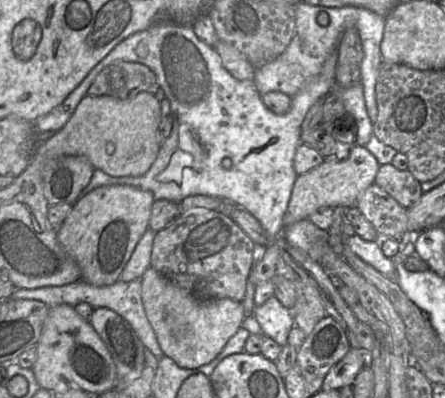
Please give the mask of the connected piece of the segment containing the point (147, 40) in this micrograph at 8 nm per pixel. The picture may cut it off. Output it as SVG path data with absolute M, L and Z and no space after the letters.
M154 24L136 32L118 43L67 98L48 114L34 121L39 133L57 132L70 119L81 99L100 71L115 60L138 62L148 66L156 75L163 95L169 100L173 126L168 138L161 144L150 169L140 176L113 177L94 169L88 185L81 195L104 185L131 185L153 193L155 200L166 199L180 203L193 195L215 196L246 210L253 215L273 238L279 237L283 229L283 216L287 210L293 185L298 174L294 169L294 157L301 143L301 125L309 109L323 99L334 87L338 50L335 48L324 62L319 75L296 95L291 97L291 108L284 115L276 115L263 103L253 81L235 79L223 66L215 49L198 39L192 26Z

